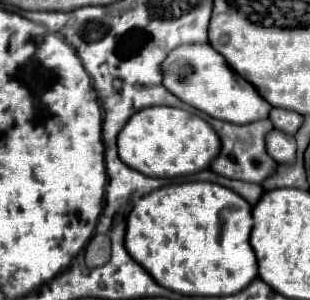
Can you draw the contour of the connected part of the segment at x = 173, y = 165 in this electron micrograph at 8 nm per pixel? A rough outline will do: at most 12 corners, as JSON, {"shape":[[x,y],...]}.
{"shape":[[150,106],[118,134],[120,160],[152,178],[190,176],[218,134],[182,108]]}

